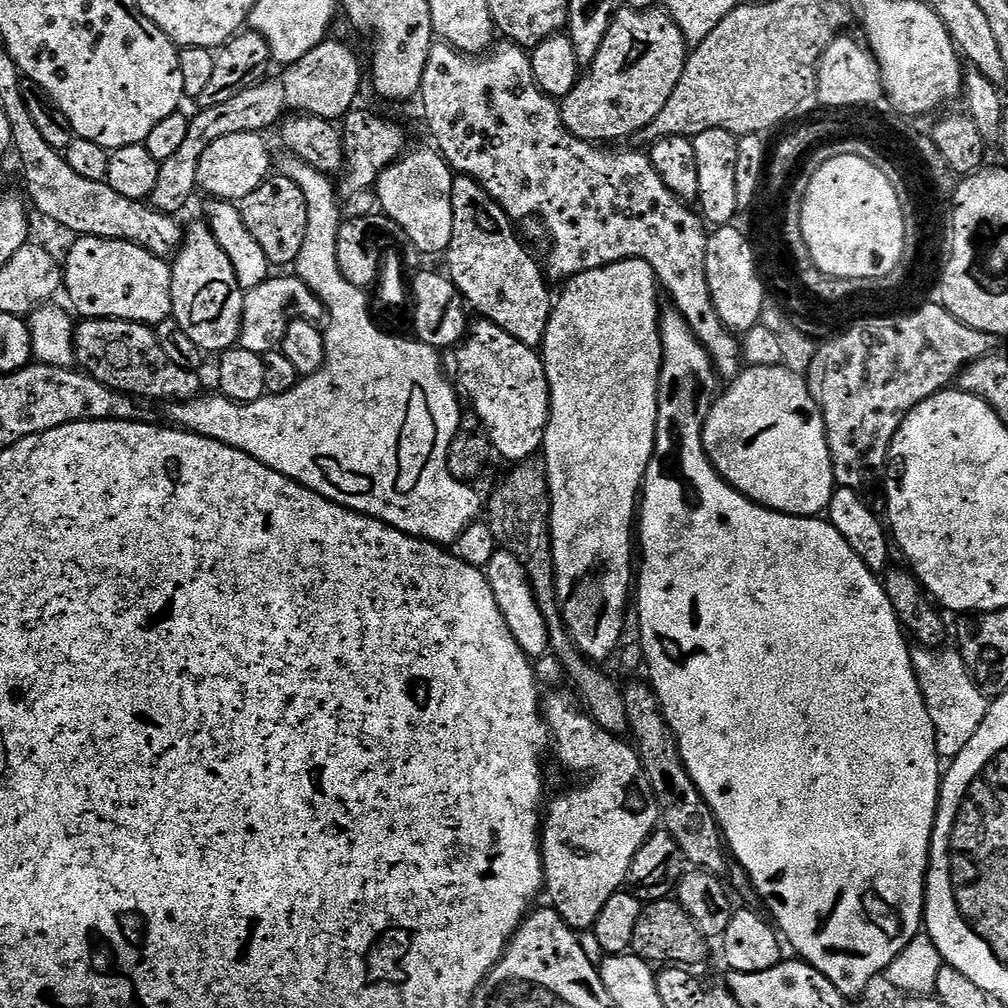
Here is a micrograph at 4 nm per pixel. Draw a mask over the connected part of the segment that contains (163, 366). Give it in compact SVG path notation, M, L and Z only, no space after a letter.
M81 319L74 328L71 351L75 363L81 364L77 365L84 375L93 376L98 382L125 396L141 401L183 402L192 400L202 392L200 380L195 376L197 373L182 366L174 366L174 362L162 354L162 346L158 346L155 331L147 324L136 324L133 320Z

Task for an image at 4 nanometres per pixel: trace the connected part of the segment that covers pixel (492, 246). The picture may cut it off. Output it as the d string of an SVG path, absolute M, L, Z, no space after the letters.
M457 175L452 182L451 198L452 233L446 253L448 279L456 287L463 303L477 312L477 317L506 330L506 334L518 342L537 345L544 337L548 314L553 306L550 296L548 300L541 265L539 268L528 257L527 250L508 229L510 224L504 211L485 195L475 180Z

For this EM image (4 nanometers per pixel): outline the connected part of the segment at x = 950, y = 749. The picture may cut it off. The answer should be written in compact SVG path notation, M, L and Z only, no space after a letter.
M920 646L909 655L915 670L916 685L933 730L937 755L944 760L955 759L967 745L984 720L989 701L977 687L963 657L956 651L944 652L942 648Z

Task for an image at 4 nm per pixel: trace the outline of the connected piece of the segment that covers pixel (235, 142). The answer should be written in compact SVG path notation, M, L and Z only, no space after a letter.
M259 132L246 134L226 134L226 138L218 138L218 142L210 142L198 162L196 170L196 186L208 198L239 202L262 186L274 168L272 156L268 153L268 144Z

